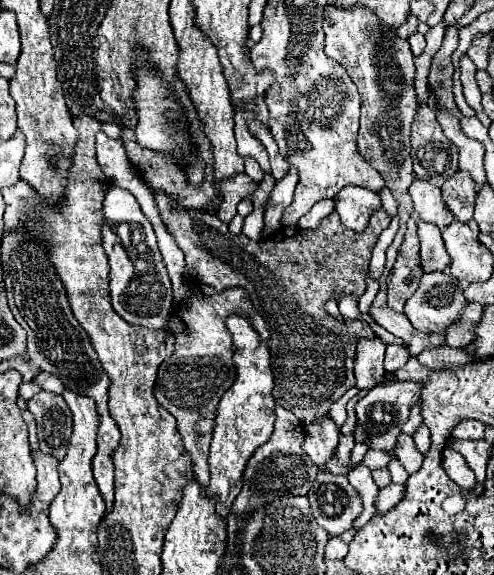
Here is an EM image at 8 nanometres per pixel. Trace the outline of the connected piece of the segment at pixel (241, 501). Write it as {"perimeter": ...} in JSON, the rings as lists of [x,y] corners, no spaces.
{"perimeter":[[[281,405],[275,407],[273,435],[249,459],[249,465],[243,473],[243,489],[233,503],[233,511],[241,513],[241,515],[247,515],[253,509],[259,509],[261,505],[265,505],[269,501],[275,501],[275,499],[281,499],[285,495],[307,495],[309,493],[319,469],[303,453],[303,449],[301,449],[303,437],[305,437],[305,433],[303,433],[301,421],[291,411],[283,409]]]}

